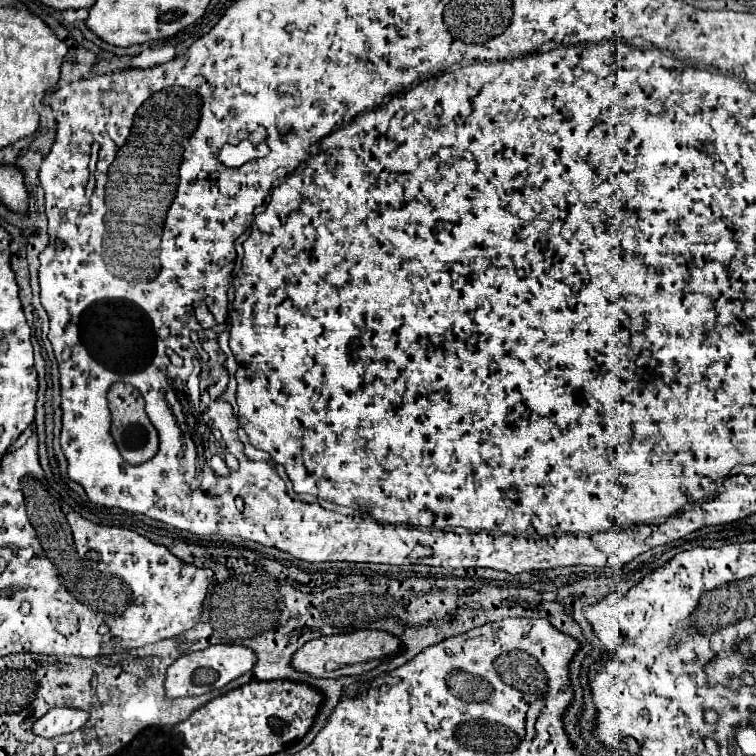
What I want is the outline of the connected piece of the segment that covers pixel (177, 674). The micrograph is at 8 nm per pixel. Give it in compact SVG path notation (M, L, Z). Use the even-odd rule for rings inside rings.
M216 644L216 646L208 646L206 650L194 652L194 654L186 654L180 656L166 674L166 694L170 698L176 696L200 696L206 694L214 688L222 688L228 682L244 676L246 672L250 672L254 668L254 652L250 648L242 648L236 644Z

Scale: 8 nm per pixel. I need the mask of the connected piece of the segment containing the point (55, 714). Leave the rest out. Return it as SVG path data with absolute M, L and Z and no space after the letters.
M52 708L32 726L32 732L42 738L56 738L74 730L80 730L88 722L86 710L78 708Z

